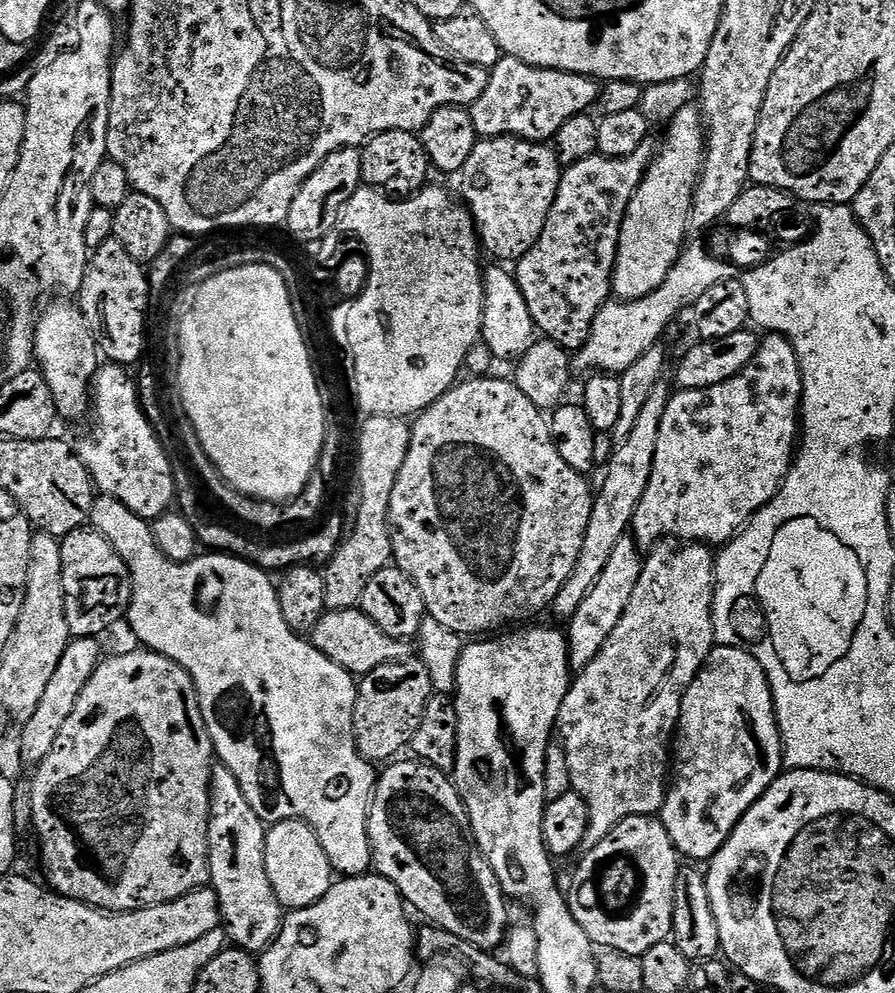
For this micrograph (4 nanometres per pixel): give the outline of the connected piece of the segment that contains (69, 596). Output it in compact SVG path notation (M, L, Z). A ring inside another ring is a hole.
M91 526L79 528L63 537L60 540L60 549L62 550L62 586L66 598L66 626L76 638L103 637L102 634L107 628L114 627L119 620L121 623L127 617L128 607L132 601L132 579L126 562L122 562L118 554L112 551L106 537Z

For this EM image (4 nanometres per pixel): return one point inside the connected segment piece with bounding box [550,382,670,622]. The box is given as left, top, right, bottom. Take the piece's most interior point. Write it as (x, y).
(613, 508)

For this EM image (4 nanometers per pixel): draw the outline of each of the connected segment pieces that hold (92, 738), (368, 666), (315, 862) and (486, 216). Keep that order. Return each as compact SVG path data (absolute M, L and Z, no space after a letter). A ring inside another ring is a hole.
M139 650L140 652L124 652L121 656L112 656L101 659L100 665L94 670L90 682L86 682L86 690L78 698L78 706L74 706L74 714L66 718L66 723L62 726L62 734L58 734L58 742L54 742L54 750L46 754L46 758L35 769L36 777L32 780L30 791L32 793L32 828L34 836L40 839L40 860L44 863L44 868L48 871L46 884L57 896L65 896L71 900L81 900L84 904L89 904L92 908L102 908L106 912L133 912L142 910L146 906L158 906L166 902L174 902L174 898L182 898L186 894L195 892L197 888L206 888L210 884L210 858L208 857L208 831L210 830L210 778L212 777L212 765L217 759L216 748L212 745L210 730L202 718L202 710L198 702L198 694L190 674L180 664L176 664L170 658L166 658L157 652Z
M359 607L325 611L324 617L310 633L310 643L319 652L326 654L326 658L330 658L356 678L370 674L383 664L407 660L414 652L413 645L411 648L408 640L395 640L390 638L390 634L378 630L378 626L374 626L374 622L370 622L368 615L360 611Z
M283 820L266 831L266 875L280 907L285 910L314 906L334 883L332 863L318 842L318 834L305 820Z
M489 136L477 139L474 151L466 161L462 173L464 179L463 203L472 214L472 223L476 225L478 239L483 251L497 256L497 261L515 262L525 256L538 242L542 230L546 226L546 218L550 214L550 206L554 206L554 198L558 194L562 165L556 157L555 147L544 142L521 140L519 136Z

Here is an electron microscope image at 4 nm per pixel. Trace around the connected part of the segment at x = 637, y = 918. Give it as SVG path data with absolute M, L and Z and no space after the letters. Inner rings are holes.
M631 816L626 818L606 838L602 838L602 842L598 842L598 846L587 849L583 854L585 856L581 858L580 865L577 866L576 873L572 876L572 889L567 889L566 895L568 905L578 922L578 926L582 926L582 930L586 930L586 934L592 940L593 945L600 950L609 948L610 950L618 950L622 954L641 957L646 954L646 950L650 950L650 946L665 943L672 936L674 894L676 893L676 879L682 867L682 860L676 848L672 845L670 834L664 829L659 819L656 816Z

